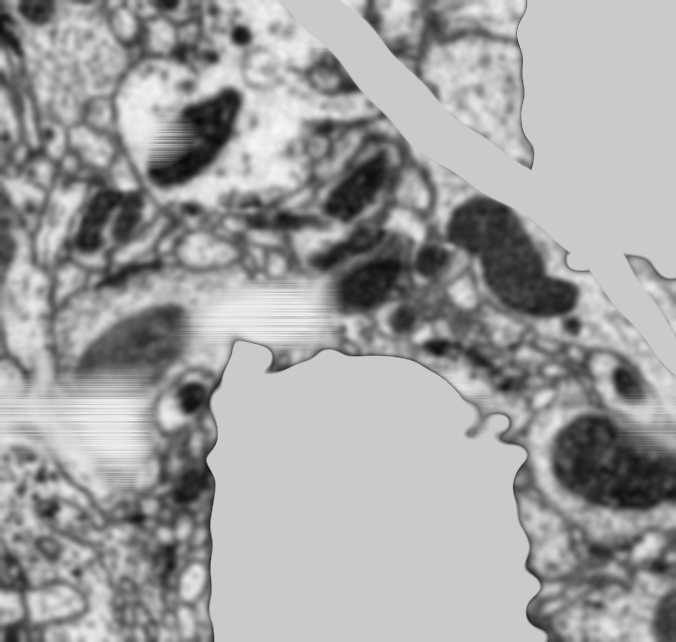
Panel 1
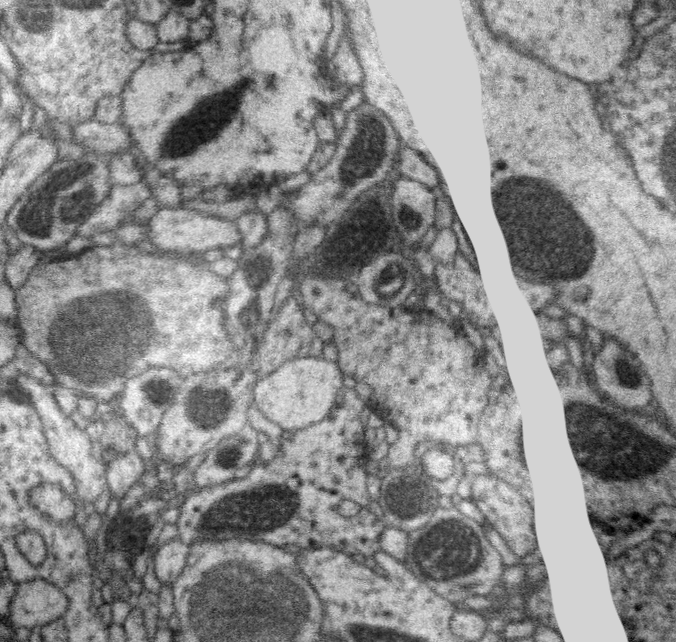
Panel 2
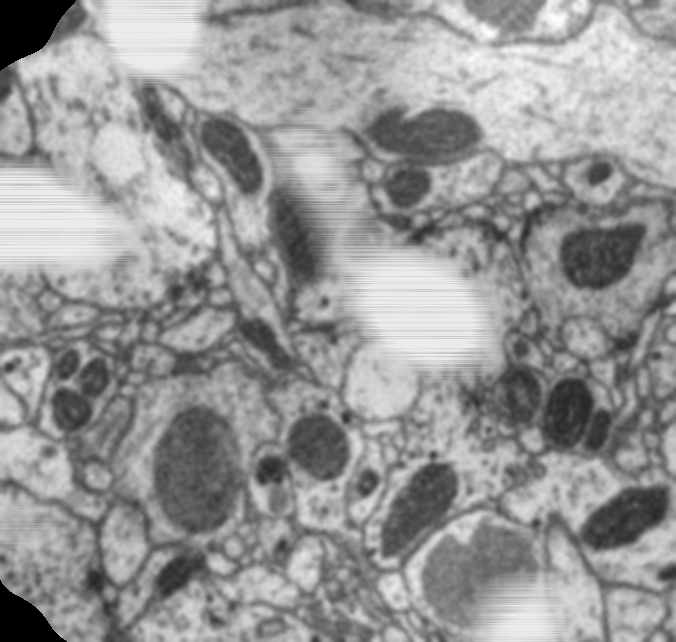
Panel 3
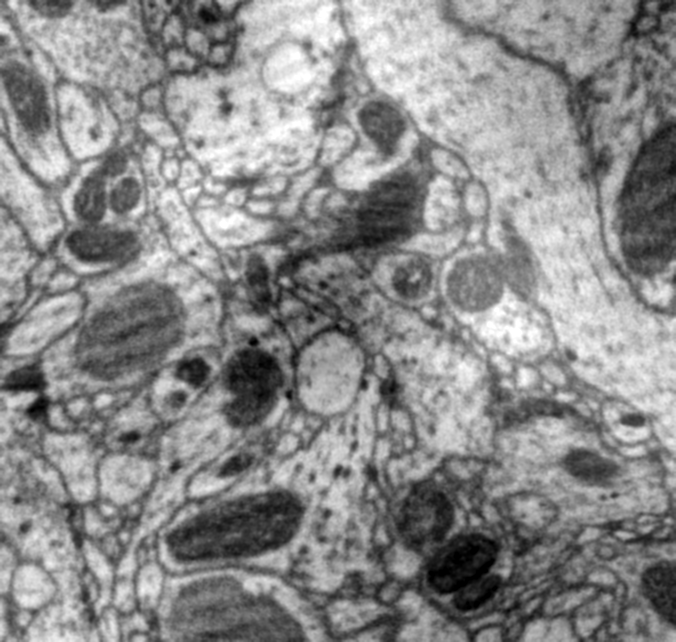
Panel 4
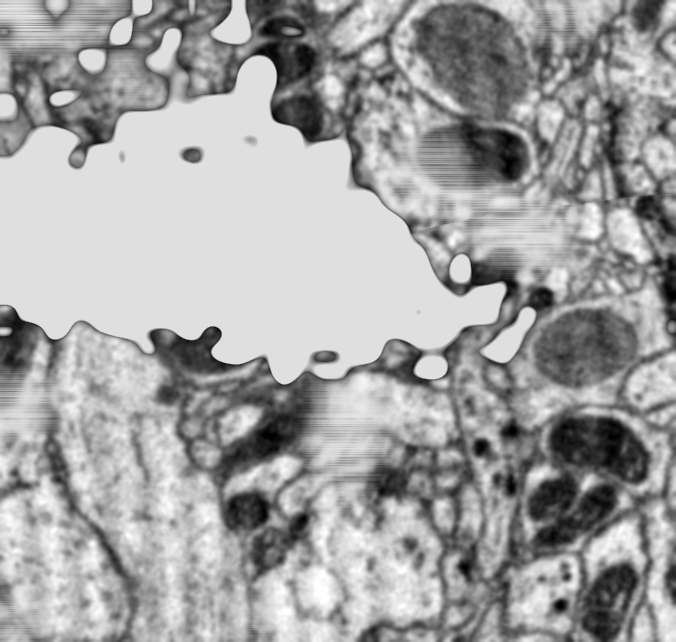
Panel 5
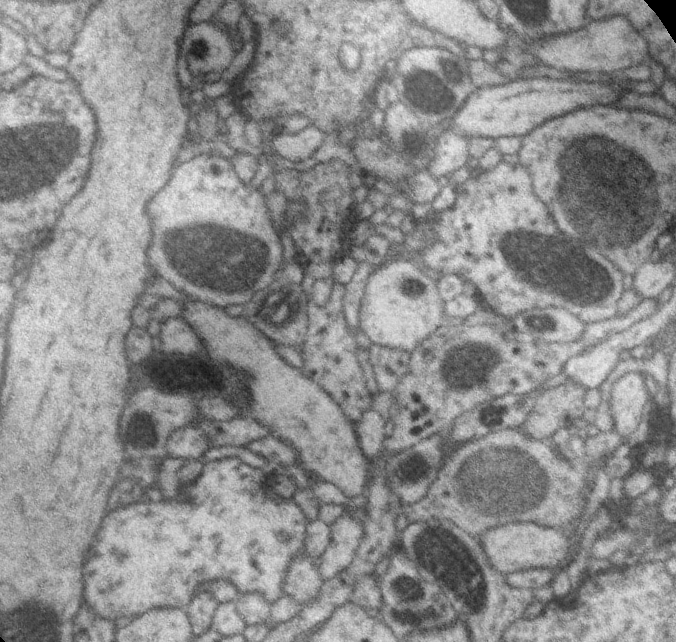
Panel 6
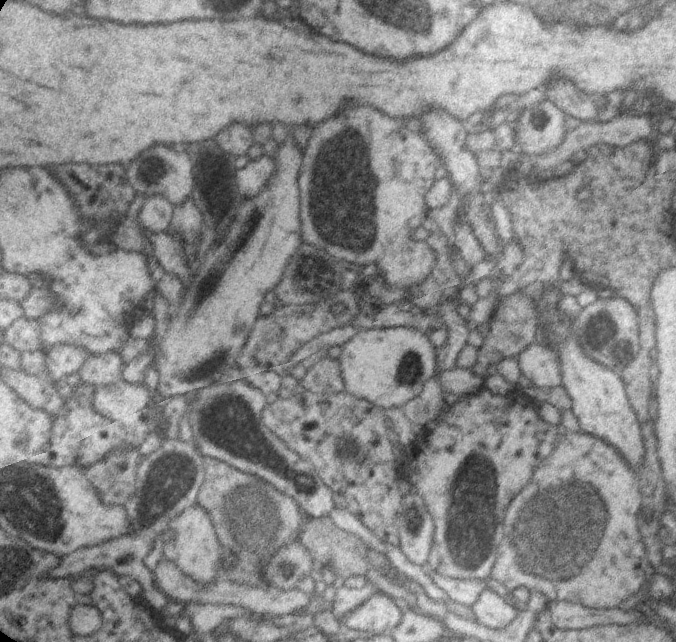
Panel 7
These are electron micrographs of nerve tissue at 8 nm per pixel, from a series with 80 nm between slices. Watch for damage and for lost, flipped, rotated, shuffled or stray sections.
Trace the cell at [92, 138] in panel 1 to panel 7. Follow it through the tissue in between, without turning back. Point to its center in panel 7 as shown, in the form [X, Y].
[63, 359]

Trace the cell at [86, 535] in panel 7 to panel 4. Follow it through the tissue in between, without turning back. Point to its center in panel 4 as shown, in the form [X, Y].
[29, 104]

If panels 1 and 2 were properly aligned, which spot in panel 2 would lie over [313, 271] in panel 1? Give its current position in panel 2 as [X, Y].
[294, 243]

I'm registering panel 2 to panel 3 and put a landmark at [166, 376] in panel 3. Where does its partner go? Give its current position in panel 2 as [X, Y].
[131, 255]

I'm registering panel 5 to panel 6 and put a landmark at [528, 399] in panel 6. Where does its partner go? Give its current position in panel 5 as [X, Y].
[557, 275]

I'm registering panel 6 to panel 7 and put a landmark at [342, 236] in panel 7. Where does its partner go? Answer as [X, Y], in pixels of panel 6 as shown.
[255, 272]

